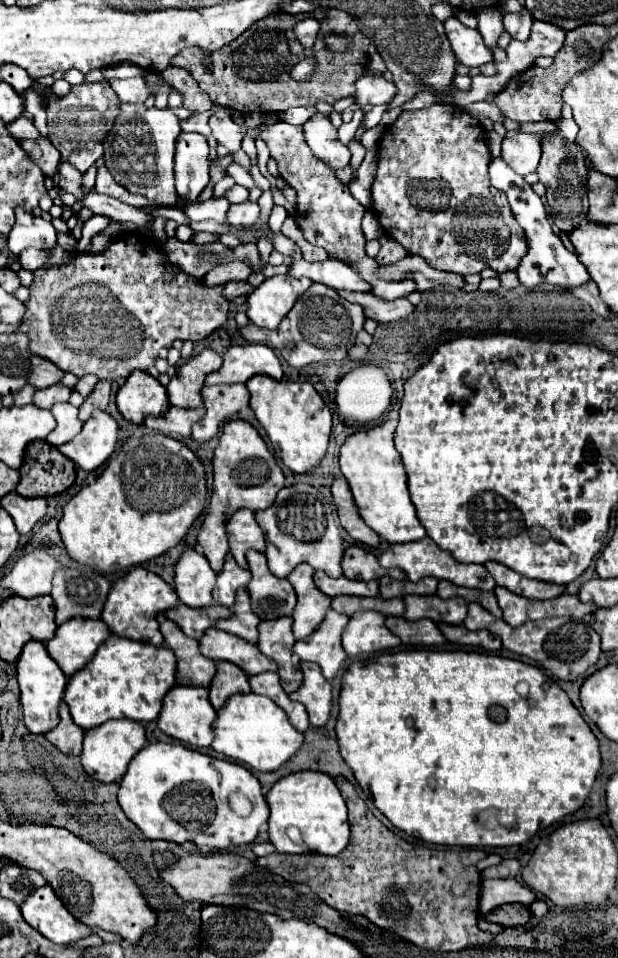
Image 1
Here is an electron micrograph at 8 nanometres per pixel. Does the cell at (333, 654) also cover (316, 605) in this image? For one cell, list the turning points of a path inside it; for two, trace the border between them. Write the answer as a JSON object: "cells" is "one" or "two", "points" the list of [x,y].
{"cells":"two","points":[[297,640],[307,638],[310,634],[313,634],[324,621],[329,609],[331,609]]}

